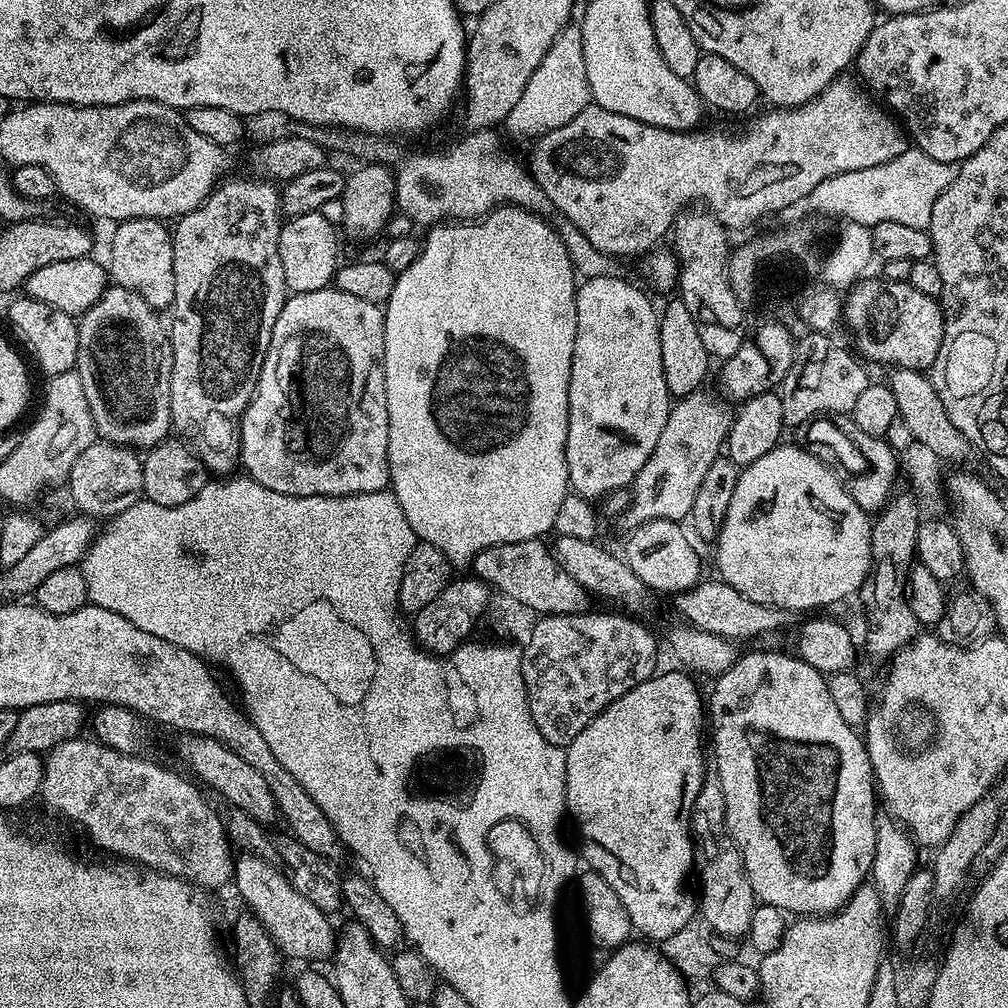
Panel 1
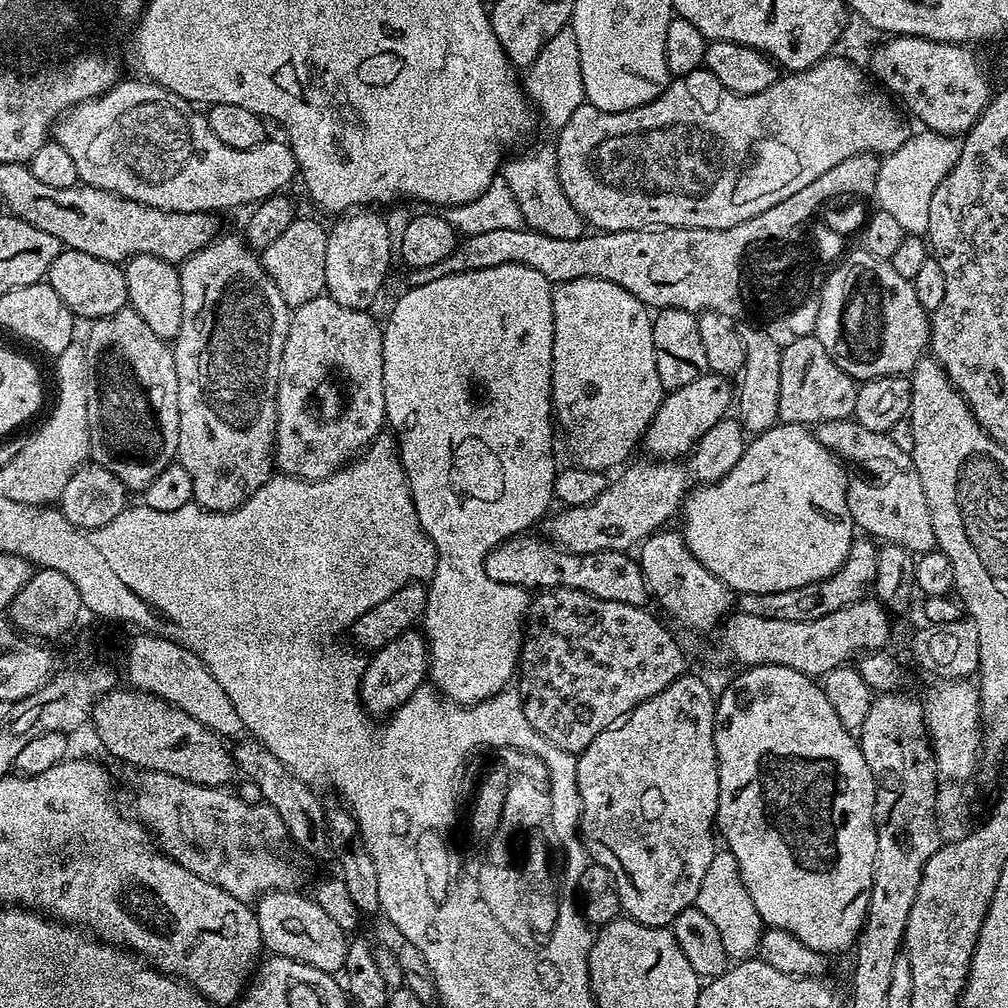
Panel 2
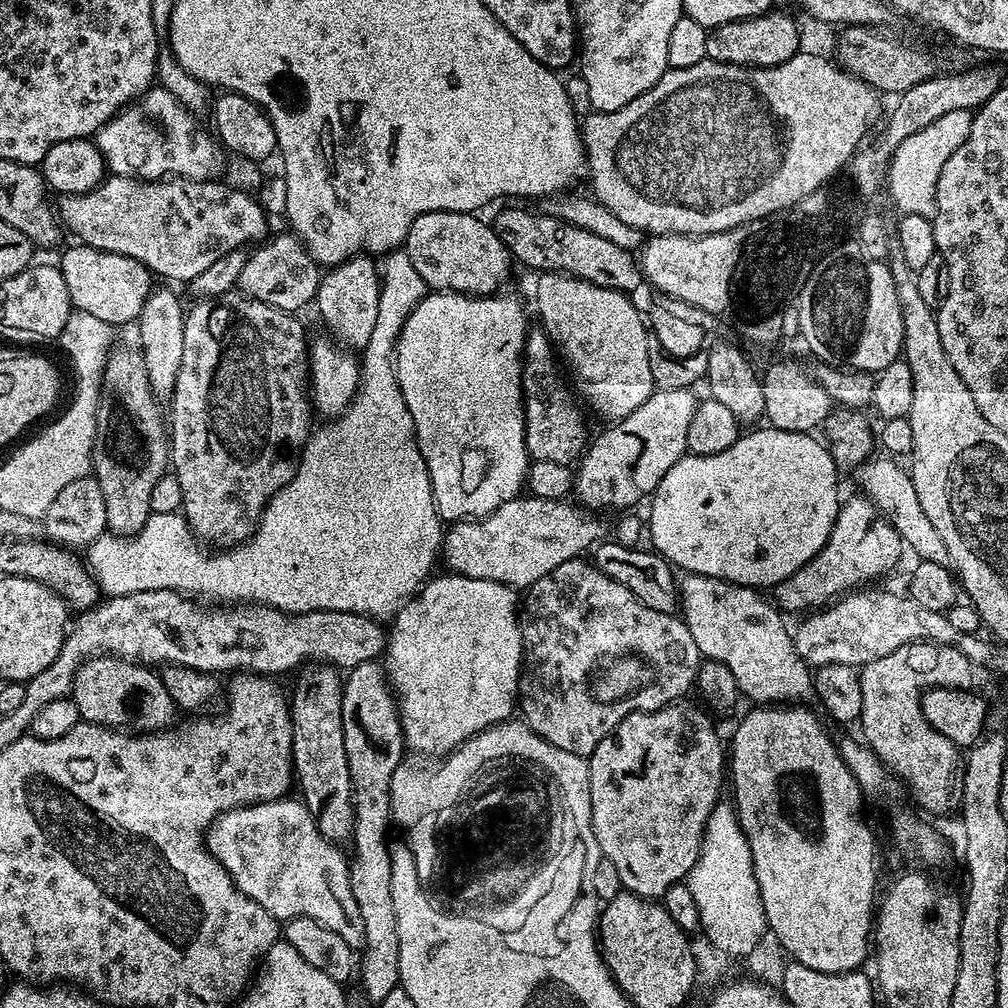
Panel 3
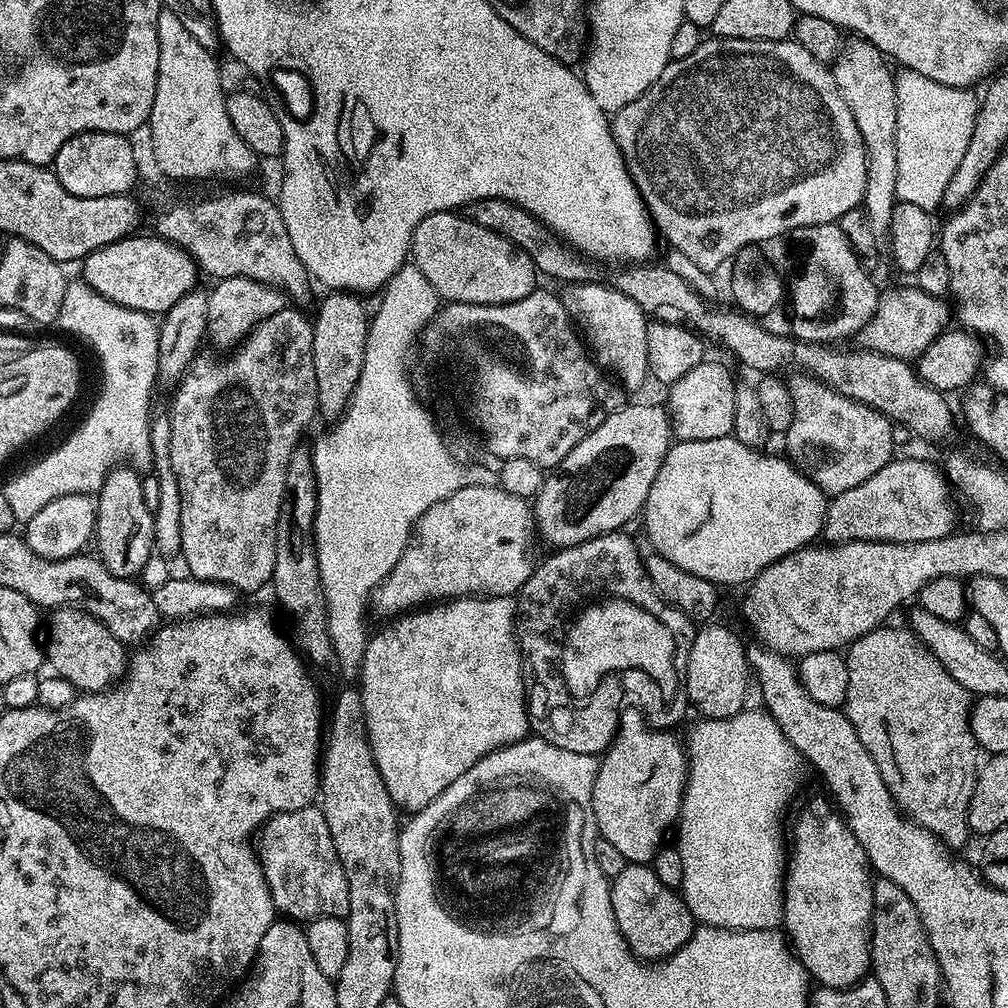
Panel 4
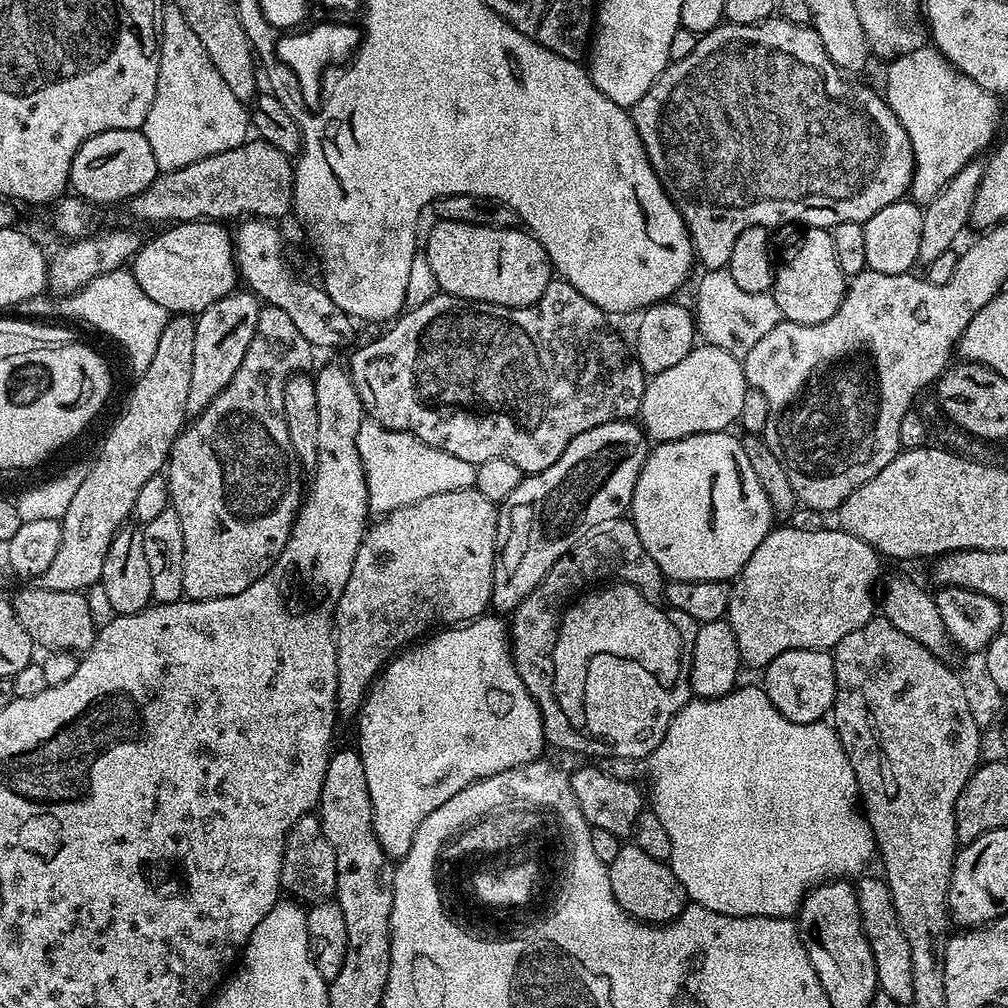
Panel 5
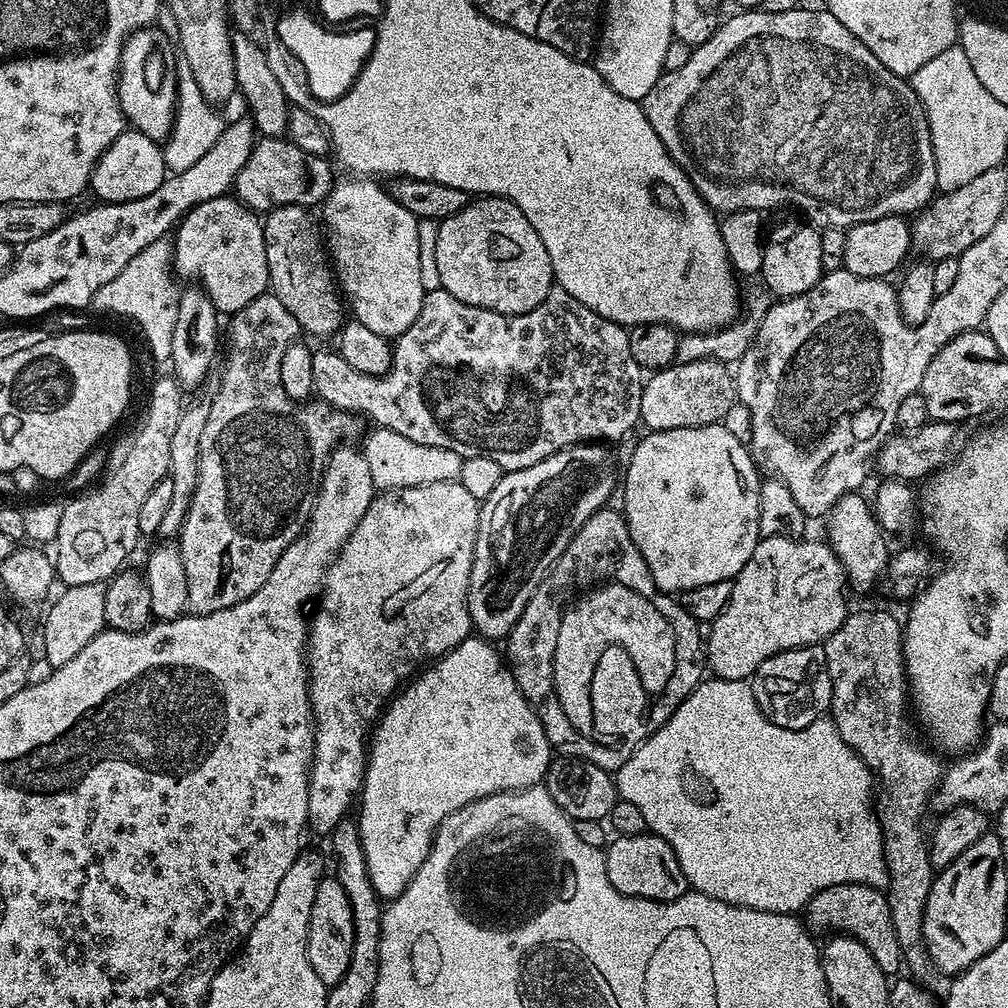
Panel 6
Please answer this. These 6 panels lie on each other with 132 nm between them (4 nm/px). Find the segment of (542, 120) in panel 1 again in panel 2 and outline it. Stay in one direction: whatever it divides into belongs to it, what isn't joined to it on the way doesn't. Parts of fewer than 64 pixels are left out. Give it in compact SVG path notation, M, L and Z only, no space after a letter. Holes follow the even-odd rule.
M571 26L558 30L542 46L538 58L527 65L528 84L526 80L526 95L535 111L552 127L559 130L570 122L570 114L578 110L586 101L584 99L584 87L582 86L582 62L578 50L578 38L574 38L574 30ZM555 155L548 156L516 156L505 159L502 165L502 179L510 186L510 194L518 202L518 210L522 210L524 222L534 232L541 232L550 238L578 238L585 235L586 221L580 217L578 210L570 206L570 198L562 190L562 182L558 182Z

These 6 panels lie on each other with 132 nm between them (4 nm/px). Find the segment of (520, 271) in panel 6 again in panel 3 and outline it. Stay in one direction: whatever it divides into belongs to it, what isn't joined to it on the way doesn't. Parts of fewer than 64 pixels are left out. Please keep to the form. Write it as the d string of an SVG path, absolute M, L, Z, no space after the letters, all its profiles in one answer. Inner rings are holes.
M423 212L414 218L414 226L410 226L408 237L404 239L403 251L410 254L410 262L422 274L422 282L428 284L429 289L441 292L463 292L465 296L491 296L499 293L500 288L508 280L508 275L514 269L511 252L498 238L491 223L479 220L479 215L471 212Z

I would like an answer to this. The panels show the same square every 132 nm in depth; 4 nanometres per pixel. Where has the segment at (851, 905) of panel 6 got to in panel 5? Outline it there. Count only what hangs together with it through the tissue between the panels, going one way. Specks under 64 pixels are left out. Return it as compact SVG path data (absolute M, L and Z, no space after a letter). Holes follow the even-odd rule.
M879 875L867 876L857 879L854 887L858 898L860 921L870 942L870 950L874 954L878 988L879 991L890 994L894 1002L908 1006L914 998L914 969L910 962L910 942L906 942L906 934L902 934L902 926L898 922L898 914L890 898L888 883Z

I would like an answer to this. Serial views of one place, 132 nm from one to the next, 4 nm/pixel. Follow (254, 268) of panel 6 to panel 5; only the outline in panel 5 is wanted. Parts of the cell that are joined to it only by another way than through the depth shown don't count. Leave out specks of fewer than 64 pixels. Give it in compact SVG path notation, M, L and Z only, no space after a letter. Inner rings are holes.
M186 220L165 227L153 240L145 239L136 255L130 261L132 276L146 290L158 306L162 306L169 314L198 314L206 310L218 298L226 298L226 294L237 291L238 273L236 271L236 249L232 246L233 233L228 232L223 223L214 220Z

